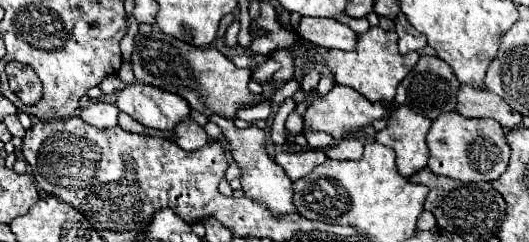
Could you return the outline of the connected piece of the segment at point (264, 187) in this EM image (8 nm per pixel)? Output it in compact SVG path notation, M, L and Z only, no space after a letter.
M209 115L209 121L217 123L225 135L225 139L231 143L231 153L237 161L237 165L241 167L241 185L243 191L249 199L263 203L269 213L273 217L283 217L283 215L291 215L297 213L295 211L295 203L293 203L293 183L291 179L287 179L287 173L267 157L265 151L265 131L251 125L249 129L237 129L233 125L233 119L227 119L223 115Z

